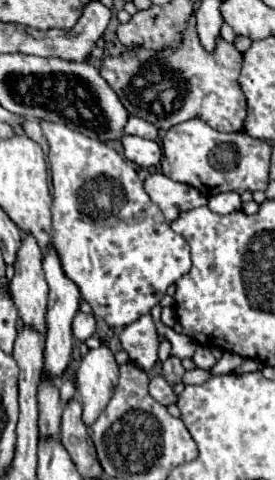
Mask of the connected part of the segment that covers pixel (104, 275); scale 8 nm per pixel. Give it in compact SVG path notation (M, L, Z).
M40 121L44 137L50 143L50 171L52 171L52 225L56 247L64 273L78 285L82 299L86 299L96 317L102 317L110 327L126 327L138 317L146 315L160 299L166 289L174 285L190 269L188 243L170 229L164 221L158 205L152 203L138 179L136 167L126 161L120 153L102 141L84 137L60 123Z

